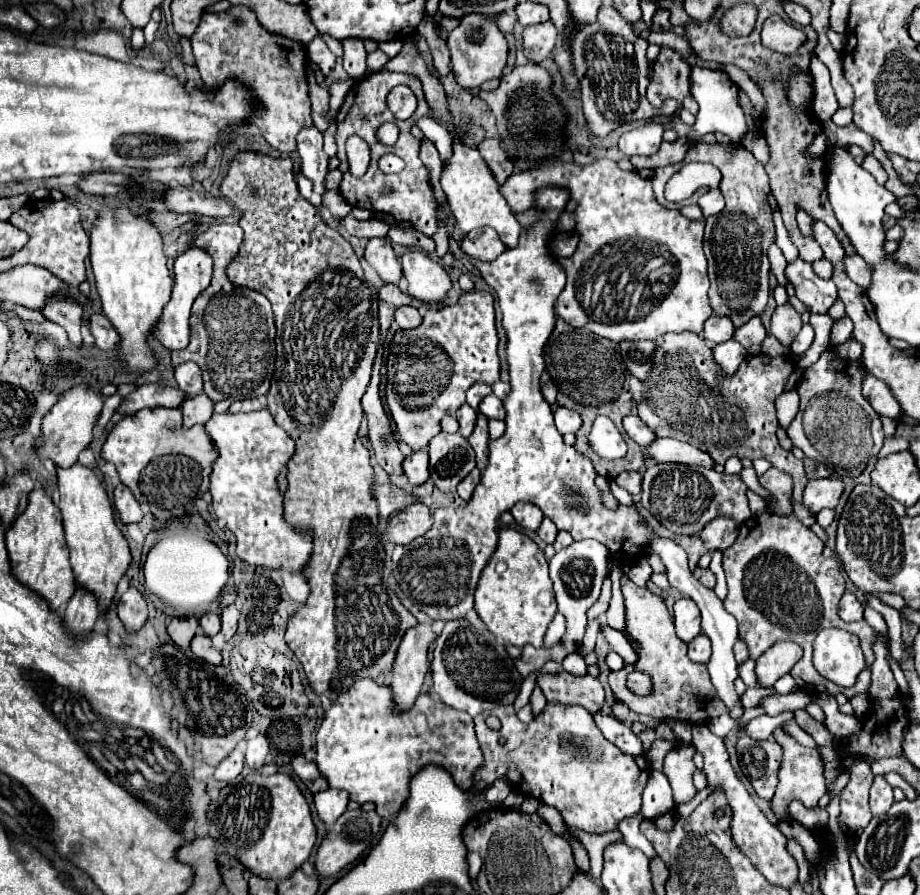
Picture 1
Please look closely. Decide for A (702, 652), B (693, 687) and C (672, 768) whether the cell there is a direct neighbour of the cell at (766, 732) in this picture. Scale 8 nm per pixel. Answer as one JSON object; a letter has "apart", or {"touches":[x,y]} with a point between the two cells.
{"A":"apart","B":"apart","C":"apart"}

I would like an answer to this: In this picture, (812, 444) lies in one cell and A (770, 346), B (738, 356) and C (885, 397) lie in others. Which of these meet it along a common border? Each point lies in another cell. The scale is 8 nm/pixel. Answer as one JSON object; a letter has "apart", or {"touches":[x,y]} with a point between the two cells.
{"A":"apart","B":"apart","C":{"touches":[866,397]}}

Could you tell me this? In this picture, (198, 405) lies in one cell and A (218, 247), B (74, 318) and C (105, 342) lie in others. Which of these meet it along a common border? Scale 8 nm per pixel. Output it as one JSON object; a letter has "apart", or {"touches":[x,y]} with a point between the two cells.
{"A":{"touches":[209,397]},"B":"apart","C":"apart"}

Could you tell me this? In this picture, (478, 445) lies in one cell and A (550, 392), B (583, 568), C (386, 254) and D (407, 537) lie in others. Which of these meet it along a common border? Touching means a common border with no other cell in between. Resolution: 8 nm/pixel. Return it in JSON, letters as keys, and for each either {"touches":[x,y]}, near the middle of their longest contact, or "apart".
{"A":"apart","B":"apart","C":"apart","D":"apart"}

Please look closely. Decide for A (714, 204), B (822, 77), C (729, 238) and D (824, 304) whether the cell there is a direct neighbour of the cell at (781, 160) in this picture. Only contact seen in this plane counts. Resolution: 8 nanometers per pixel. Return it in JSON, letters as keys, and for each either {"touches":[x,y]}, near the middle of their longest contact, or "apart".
{"A":"apart","B":{"touches":[815,117]},"C":{"touches":[768,178]},"D":{"touches":[804,260]}}

